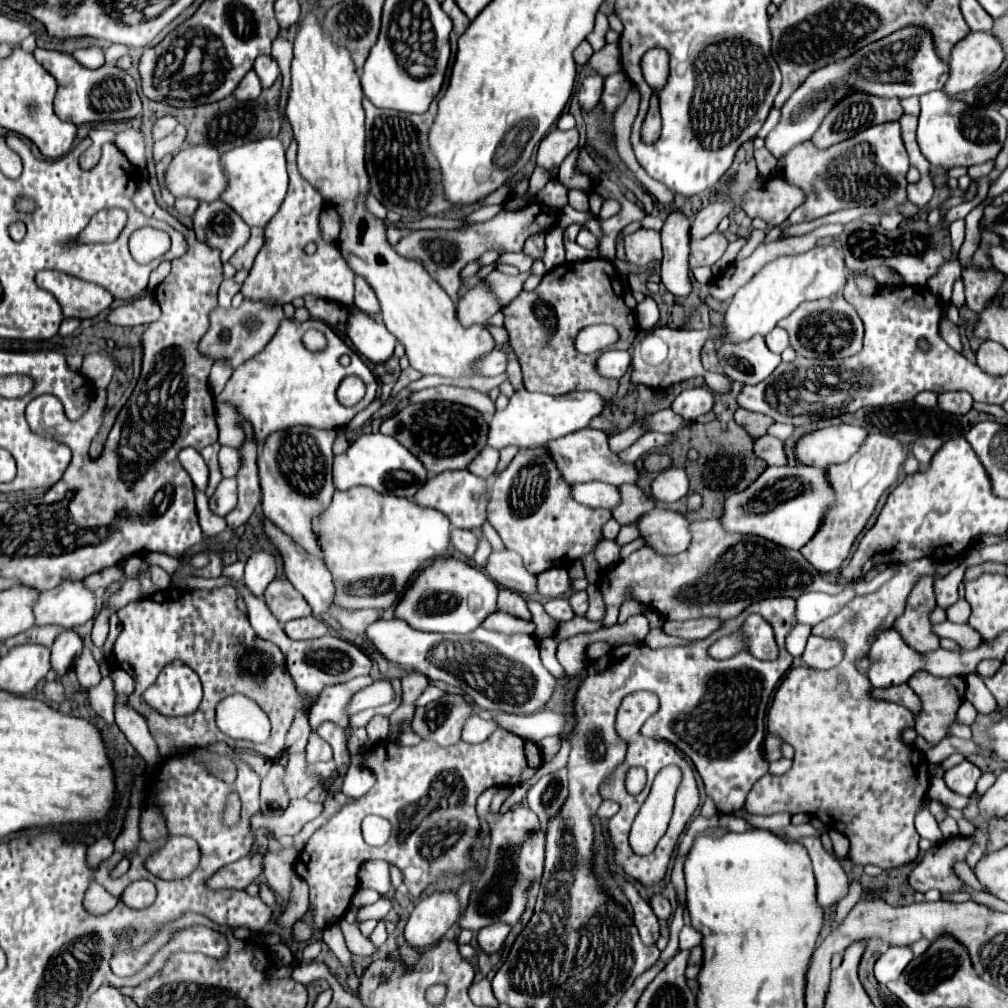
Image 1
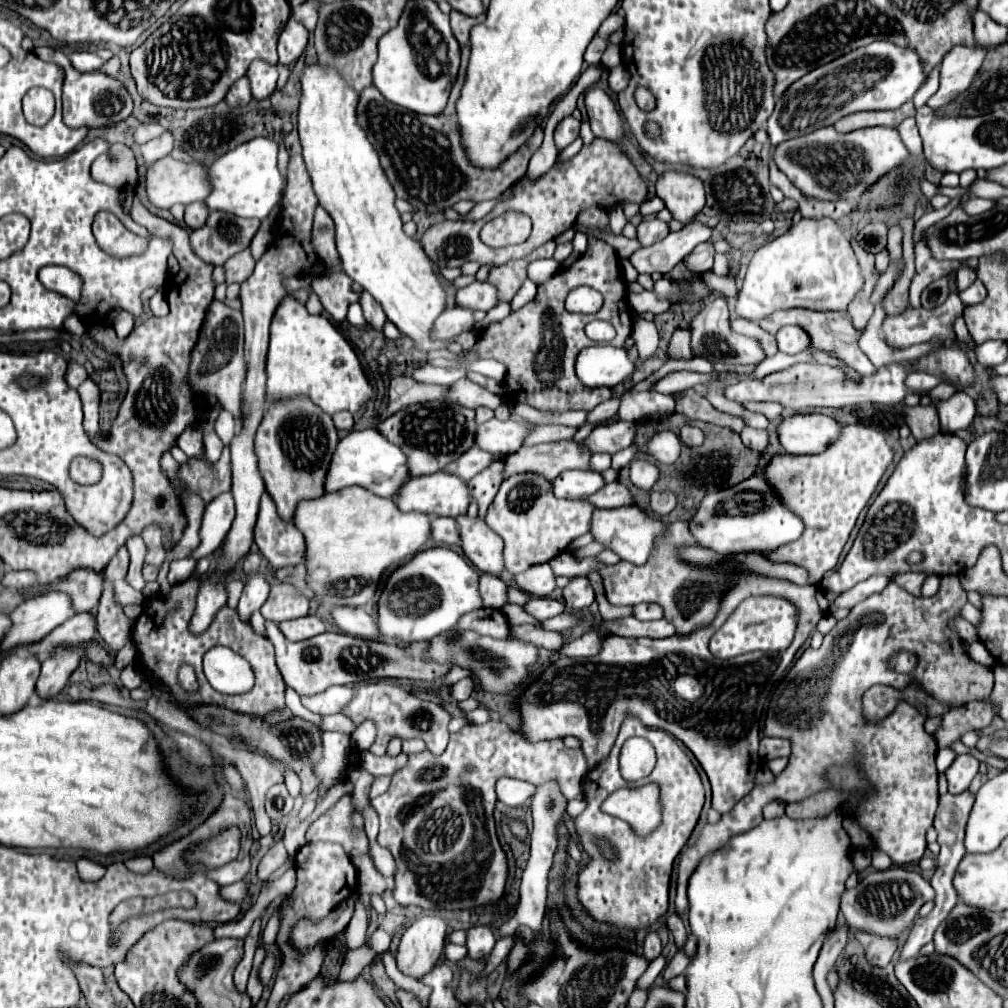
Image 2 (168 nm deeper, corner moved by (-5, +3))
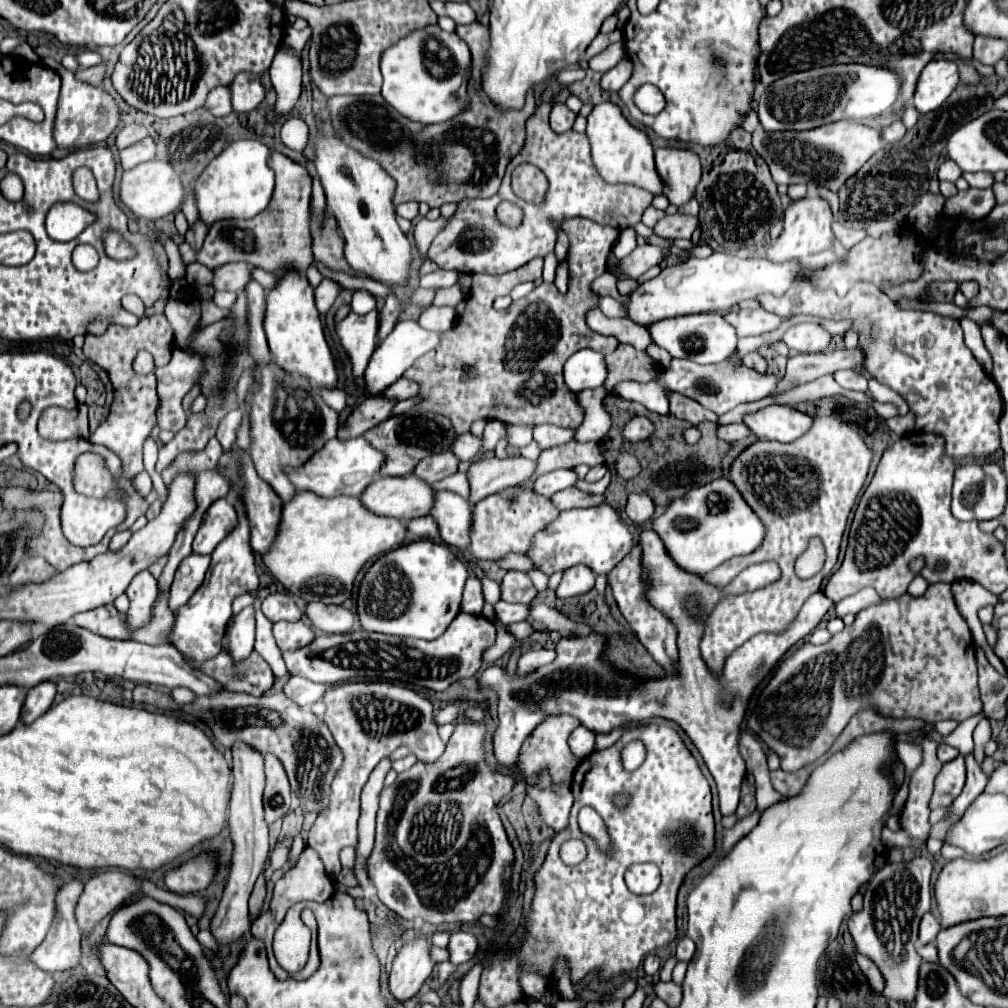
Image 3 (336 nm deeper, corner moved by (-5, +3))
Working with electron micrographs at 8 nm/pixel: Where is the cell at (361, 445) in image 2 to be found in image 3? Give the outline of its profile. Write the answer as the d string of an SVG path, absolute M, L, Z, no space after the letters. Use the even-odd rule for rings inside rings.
M363 436L351 440L333 438L331 442L325 444L323 450L319 450L319 454L315 454L315 458L311 458L311 462L303 466L303 470L295 470L295 474L291 474L291 482L295 482L299 490L309 490L323 498L339 496L339 494L359 498L365 492L365 488L375 478L379 478L379 470L383 468L385 460L387 456L375 446L371 446Z

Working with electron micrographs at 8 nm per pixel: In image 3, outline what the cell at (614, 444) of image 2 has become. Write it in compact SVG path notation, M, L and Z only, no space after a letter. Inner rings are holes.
M571 440L567 444L559 444L559 446L543 450L539 460L537 460L535 478L539 474L545 474L545 472L551 472L557 468L575 468L579 464L589 464L589 466L605 464L601 442L575 442L575 440Z

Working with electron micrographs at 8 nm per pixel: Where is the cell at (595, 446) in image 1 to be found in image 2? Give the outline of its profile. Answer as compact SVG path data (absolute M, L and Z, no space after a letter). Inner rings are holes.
M569 440L537 444L531 448L523 446L505 458L503 478L509 478L509 474L533 472L543 474L547 480L555 480L563 470L587 470L589 458L589 452Z

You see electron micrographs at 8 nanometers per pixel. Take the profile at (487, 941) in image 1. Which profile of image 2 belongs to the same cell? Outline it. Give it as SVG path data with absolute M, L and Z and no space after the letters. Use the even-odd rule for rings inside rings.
M471 926L467 930L467 942L465 942L467 958L471 960L485 958L491 954L493 946L495 946L495 936L489 926Z

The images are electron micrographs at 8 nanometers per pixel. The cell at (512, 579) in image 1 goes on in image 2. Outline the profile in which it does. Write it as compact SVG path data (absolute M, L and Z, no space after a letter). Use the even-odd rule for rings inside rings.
M463 514L463 518L455 518L461 538L461 548L465 556L471 560L471 564L489 574L501 572L503 566L503 540L489 530L489 526L477 516L469 518Z

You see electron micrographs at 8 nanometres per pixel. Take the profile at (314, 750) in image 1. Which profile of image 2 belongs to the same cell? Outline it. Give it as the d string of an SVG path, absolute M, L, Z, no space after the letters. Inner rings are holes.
M323 732L323 760L315 764L315 772L319 774L321 784L331 788L347 776L349 752L349 734Z

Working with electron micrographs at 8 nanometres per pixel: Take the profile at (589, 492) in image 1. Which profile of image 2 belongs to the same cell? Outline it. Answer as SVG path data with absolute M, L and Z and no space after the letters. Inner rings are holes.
M567 470L559 474L559 478L553 480L553 494L557 498L569 498L569 500L581 500L587 494L597 492L603 488L601 474L589 472L589 470Z

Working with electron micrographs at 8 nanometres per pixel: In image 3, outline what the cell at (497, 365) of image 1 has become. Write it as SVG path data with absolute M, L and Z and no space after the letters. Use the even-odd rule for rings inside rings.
M399 378L395 384L391 384L383 392L383 396L393 396L393 398L399 398L399 400L405 400L405 398L417 394L417 392L419 392L419 384L417 382L407 380L407 378Z

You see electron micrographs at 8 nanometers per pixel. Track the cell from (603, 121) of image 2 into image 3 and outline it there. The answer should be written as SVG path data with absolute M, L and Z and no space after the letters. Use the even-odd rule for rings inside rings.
M613 102L597 104L591 110L591 114L587 116L587 136L589 136L589 142L591 142L593 162L599 170L599 174L607 182L637 184L639 188L645 188L653 194L663 194L663 188L659 186L659 174L655 174L651 142L641 130L633 128L623 118L619 106L615 106Z

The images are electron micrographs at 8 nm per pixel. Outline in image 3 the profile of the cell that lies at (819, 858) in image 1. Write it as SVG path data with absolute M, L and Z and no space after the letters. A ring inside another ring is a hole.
M921 856L921 858L913 858L911 862L903 862L903 864L885 864L879 872L875 872L871 880L865 884L863 908L851 914L847 922L857 950L861 954L867 954L883 972L885 982L887 982L883 994L889 998L897 998L903 1002L913 1002L915 998L919 962L923 962L921 956L915 952L915 940L917 940L919 920L929 908L931 908L931 862L925 856Z

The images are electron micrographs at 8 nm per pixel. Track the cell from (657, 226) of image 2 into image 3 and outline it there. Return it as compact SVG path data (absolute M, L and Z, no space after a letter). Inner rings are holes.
M673 214L673 216L665 216L661 218L653 232L661 238L691 238L693 230L697 228L699 220L693 218L693 216L679 216L679 214Z

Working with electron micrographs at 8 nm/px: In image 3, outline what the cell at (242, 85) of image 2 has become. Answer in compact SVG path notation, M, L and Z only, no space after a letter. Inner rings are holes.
M217 86L215 90L211 90L211 94L207 96L205 108L211 110L211 114L215 116L227 116L233 112L231 108L231 90L229 86Z

